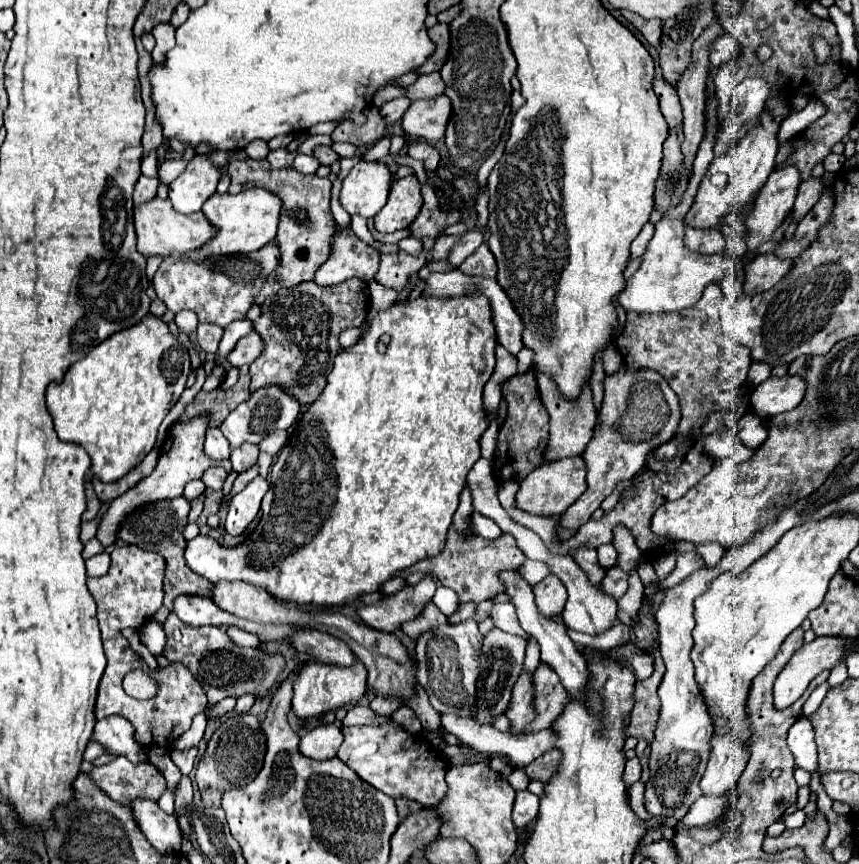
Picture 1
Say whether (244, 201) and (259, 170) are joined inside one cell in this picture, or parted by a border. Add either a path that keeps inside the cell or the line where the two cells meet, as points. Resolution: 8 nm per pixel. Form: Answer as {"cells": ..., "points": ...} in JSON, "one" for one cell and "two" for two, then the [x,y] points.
{"cells":"two","points":[[228,193],[239,194],[239,192],[249,188],[270,190],[277,198],[281,199],[282,214],[280,219]]}

